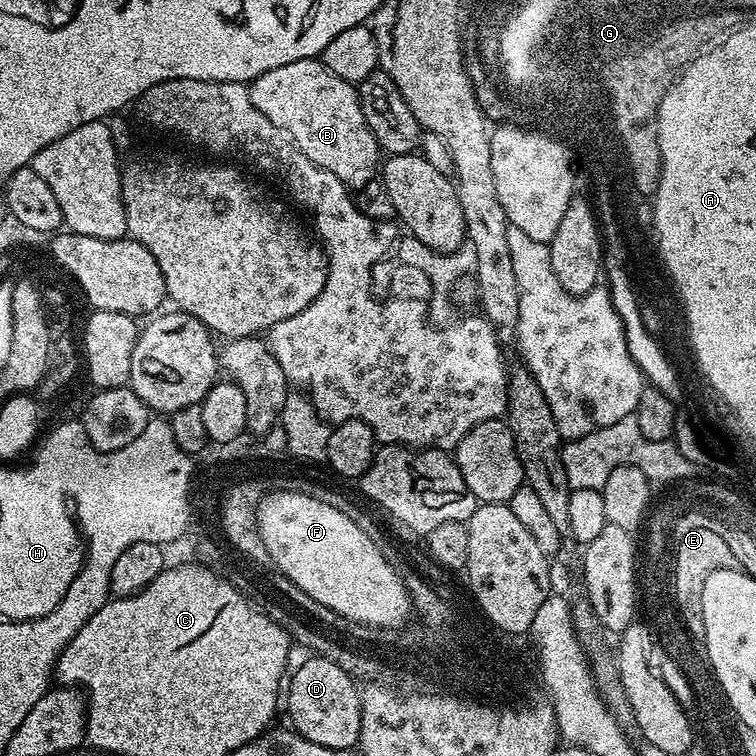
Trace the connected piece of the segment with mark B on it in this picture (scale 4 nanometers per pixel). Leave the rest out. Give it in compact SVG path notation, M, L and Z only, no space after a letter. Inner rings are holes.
M319 58L286 62L286 66L278 66L278 70L266 70L266 74L248 84L248 93L254 106L258 106L258 110L262 110L262 114L278 126L280 133L322 170L330 170L330 174L349 185L359 185L373 175L372 167L376 159L378 164L382 153L374 134L370 134L370 126L366 126L366 118L362 118L357 85L338 78L338 74L334 74L334 70L330 70Z

